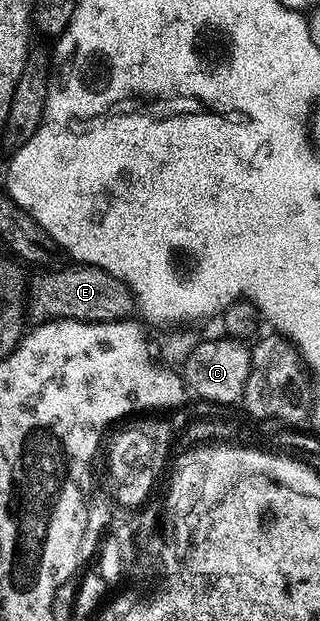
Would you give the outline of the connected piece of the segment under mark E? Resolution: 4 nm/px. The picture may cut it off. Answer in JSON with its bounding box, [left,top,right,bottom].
[27,262,135,325]

